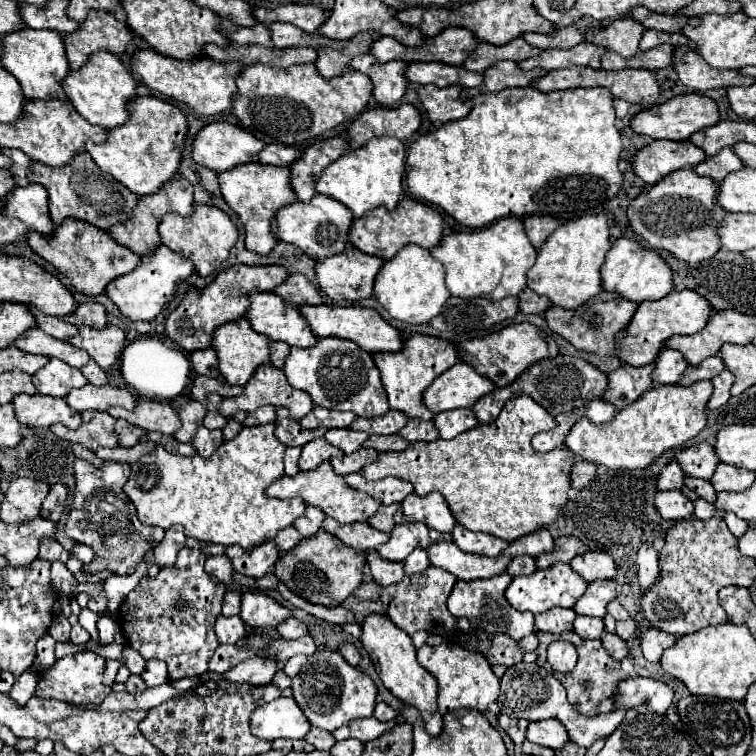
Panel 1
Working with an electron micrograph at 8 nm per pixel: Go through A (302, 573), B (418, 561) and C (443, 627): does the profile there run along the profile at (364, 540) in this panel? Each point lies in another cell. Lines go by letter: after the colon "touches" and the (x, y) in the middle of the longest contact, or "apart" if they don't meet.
A: touches (342, 540)
B: apart
C: apart

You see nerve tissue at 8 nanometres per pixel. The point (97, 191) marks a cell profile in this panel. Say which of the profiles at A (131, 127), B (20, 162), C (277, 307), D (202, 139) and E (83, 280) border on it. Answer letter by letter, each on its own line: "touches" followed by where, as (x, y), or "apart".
A: touches (111, 175)
B: touches (29, 171)
C: apart
D: apart
E: touches (85, 222)

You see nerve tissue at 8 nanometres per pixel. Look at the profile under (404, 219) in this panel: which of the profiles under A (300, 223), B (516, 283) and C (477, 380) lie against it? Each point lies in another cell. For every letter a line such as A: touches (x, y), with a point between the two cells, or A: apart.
A: touches (350, 229)
B: touches (438, 244)
C: apart

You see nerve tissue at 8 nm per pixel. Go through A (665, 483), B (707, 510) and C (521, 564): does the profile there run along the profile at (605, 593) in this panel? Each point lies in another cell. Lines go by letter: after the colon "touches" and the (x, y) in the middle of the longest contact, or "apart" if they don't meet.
A: apart
B: apart
C: apart

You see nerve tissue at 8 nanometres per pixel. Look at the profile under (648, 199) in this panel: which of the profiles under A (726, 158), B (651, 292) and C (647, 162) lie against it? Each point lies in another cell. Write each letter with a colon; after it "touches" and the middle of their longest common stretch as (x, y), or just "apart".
A: touches (705, 176)
B: touches (646, 244)
C: touches (669, 175)

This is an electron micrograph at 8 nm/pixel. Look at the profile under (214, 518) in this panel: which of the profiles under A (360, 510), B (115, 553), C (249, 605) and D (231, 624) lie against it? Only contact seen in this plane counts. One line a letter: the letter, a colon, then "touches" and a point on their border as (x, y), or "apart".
A: touches (282, 498)
B: touches (135, 507)
C: apart
D: apart

